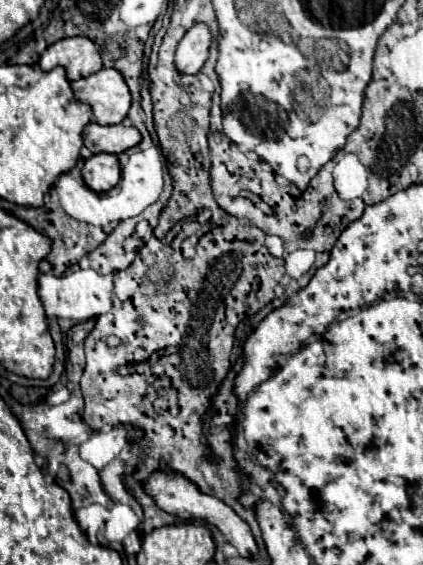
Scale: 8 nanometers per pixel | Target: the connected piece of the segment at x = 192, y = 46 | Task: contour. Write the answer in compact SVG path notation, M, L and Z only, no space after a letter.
M195 22L185 36L181 38L175 54L175 66L179 72L195 74L201 70L205 60L209 58L209 46L211 46L211 30L203 22Z

